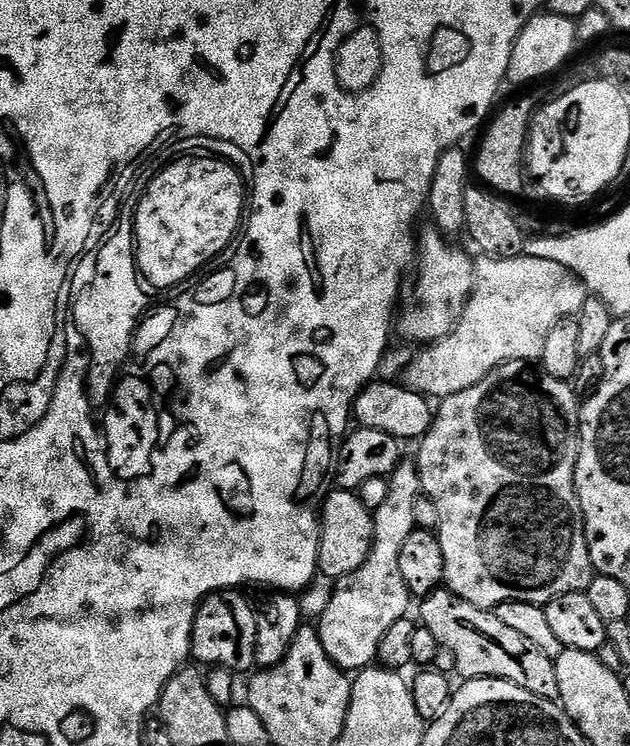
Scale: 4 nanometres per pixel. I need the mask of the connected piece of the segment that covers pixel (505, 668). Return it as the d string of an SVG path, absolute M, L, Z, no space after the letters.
M441 586L419 601L419 623L434 638L440 647L451 650L456 663L455 675L470 680L505 680L538 694L538 698L559 701L558 674L556 661L551 660L534 642L529 642L523 634L517 634L511 626L505 626L497 618L495 611L479 608L449 592Z

